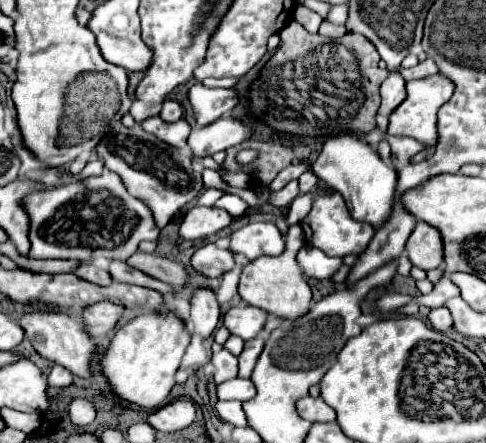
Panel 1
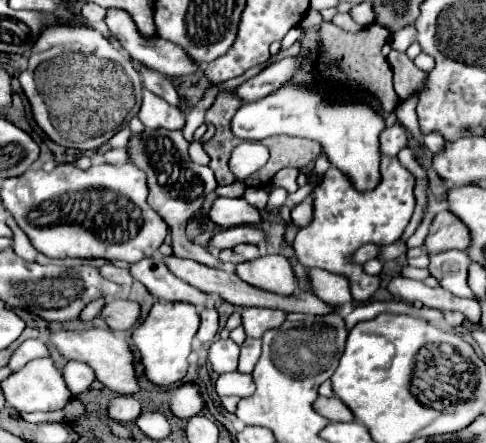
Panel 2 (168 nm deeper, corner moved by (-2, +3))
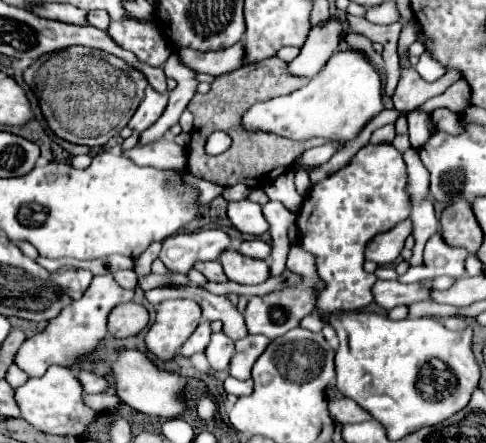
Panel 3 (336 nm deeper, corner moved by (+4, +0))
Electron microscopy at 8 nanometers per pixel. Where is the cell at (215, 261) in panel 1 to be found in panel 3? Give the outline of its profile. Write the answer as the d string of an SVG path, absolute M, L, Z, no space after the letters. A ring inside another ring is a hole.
M244 240L240 244L238 252L244 254L244 256L250 256L250 258L262 258L262 260L266 260L270 256L270 252L272 252L272 246L262 242L262 240Z

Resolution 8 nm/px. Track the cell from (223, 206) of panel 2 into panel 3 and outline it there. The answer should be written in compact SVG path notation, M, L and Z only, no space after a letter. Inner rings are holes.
M240 200L240 202L230 202L228 204L228 218L232 220L232 224L244 232L244 234L252 234L252 236L260 236L264 232L268 232L268 222L262 214L262 206L250 200Z

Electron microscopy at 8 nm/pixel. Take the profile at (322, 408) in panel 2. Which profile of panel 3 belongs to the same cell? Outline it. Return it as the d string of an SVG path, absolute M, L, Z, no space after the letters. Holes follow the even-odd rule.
M340 398L340 400L332 400L328 404L330 416L342 424L358 424L358 422L366 422L372 420L370 412L362 410L362 406L358 406L354 400L350 398Z

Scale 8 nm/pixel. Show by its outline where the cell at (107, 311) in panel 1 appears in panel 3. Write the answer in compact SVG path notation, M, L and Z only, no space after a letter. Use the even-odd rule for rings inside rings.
M124 302L118 304L108 316L108 330L114 338L130 338L142 332L148 324L150 316L142 304Z

